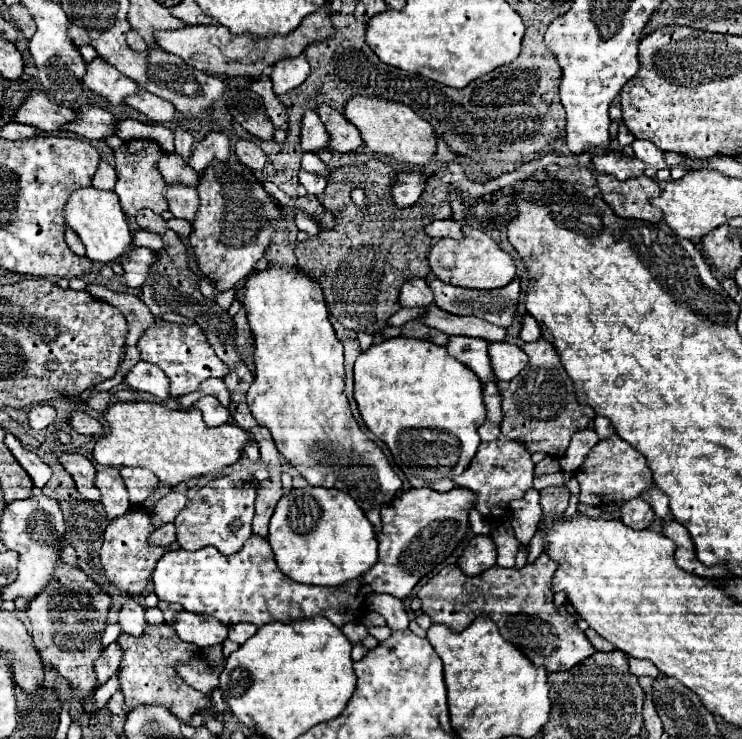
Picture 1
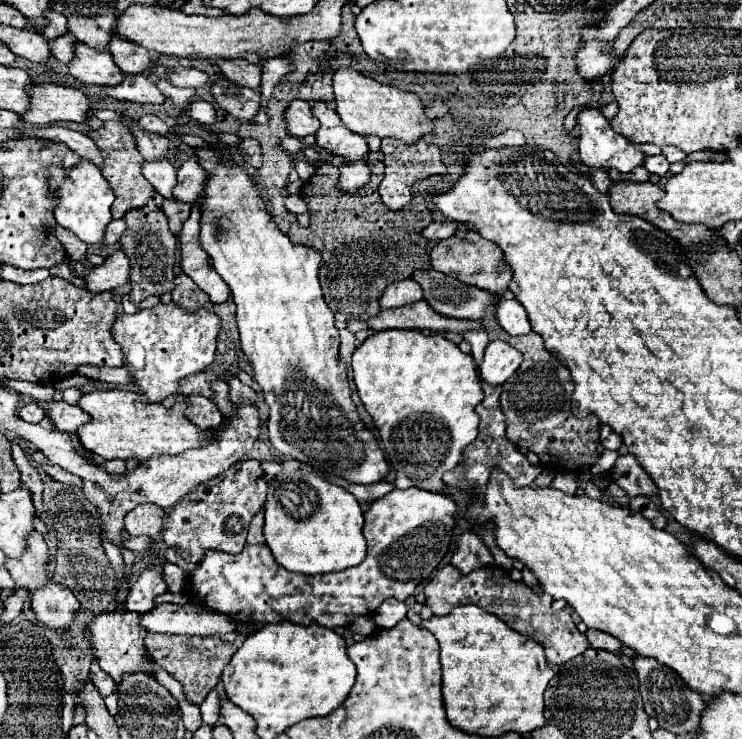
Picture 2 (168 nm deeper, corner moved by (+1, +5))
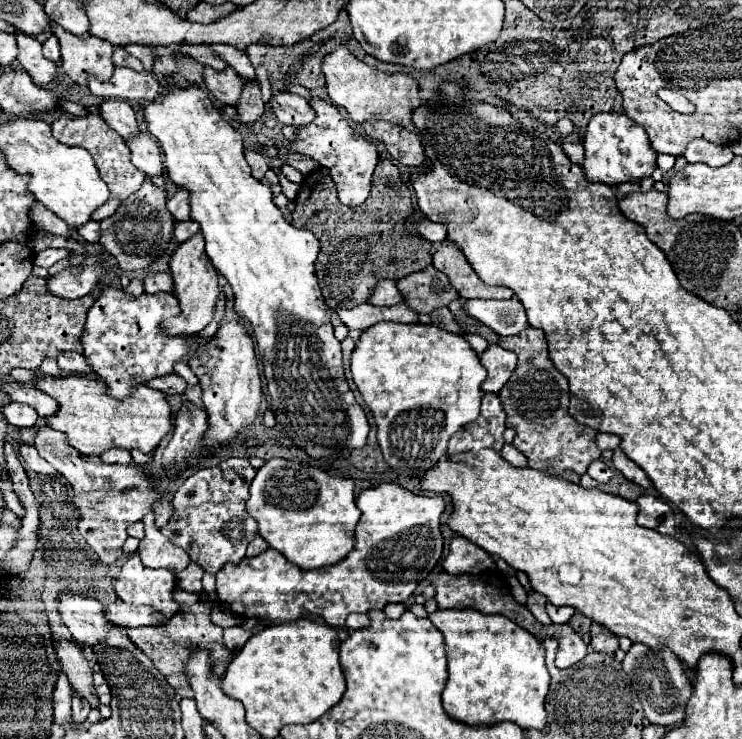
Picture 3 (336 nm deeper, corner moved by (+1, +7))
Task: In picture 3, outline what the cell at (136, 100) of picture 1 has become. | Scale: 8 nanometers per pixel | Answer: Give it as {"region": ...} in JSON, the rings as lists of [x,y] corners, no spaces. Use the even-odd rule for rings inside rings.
{"region":[[[115,67],[109,81],[99,81],[87,77],[87,87],[93,95],[103,99],[145,99],[153,101],[161,93],[161,85],[149,71],[131,71],[125,67]]]}

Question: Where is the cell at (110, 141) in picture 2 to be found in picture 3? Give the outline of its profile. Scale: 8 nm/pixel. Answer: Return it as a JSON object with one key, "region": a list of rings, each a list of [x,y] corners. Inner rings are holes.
{"region":[[[89,113],[89,115],[83,115],[83,117],[67,117],[67,115],[61,115],[59,119],[53,121],[53,137],[63,143],[63,145],[69,145],[69,147],[83,147],[91,153],[99,173],[101,173],[101,179],[107,183],[111,195],[107,199],[105,205],[101,205],[93,215],[91,219],[95,221],[101,221],[109,215],[115,213],[115,209],[121,205],[121,201],[125,201],[131,193],[135,193],[141,183],[145,181],[145,175],[139,173],[139,169],[131,163],[131,153],[125,145],[125,139],[119,137],[119,133],[115,133],[99,115],[95,113]]]}

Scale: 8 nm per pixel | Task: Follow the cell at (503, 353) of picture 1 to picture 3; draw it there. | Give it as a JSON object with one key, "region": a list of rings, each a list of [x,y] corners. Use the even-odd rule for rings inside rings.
{"region":[[[489,345],[489,349],[481,355],[481,363],[487,369],[487,379],[481,389],[487,393],[499,393],[515,369],[517,357],[499,345]]]}

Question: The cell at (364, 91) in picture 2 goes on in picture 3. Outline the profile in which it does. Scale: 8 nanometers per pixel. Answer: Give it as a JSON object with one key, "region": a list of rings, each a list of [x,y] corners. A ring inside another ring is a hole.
{"region":[[[339,45],[331,51],[321,65],[321,71],[327,81],[327,93],[337,107],[347,109],[349,117],[361,125],[367,119],[385,119],[395,125],[411,125],[411,111],[419,107],[417,81],[411,75],[403,73],[383,73],[359,61],[347,47]]]}

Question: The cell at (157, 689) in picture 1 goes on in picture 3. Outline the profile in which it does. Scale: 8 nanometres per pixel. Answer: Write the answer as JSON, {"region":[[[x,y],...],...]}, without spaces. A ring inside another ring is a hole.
{"region":[[[59,595],[57,599],[61,621],[81,647],[95,647],[113,627],[105,619],[103,605],[97,599],[81,595]]]}

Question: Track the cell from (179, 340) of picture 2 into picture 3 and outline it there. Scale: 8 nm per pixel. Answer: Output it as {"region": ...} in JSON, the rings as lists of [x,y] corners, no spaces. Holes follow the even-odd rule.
{"region":[[[103,287],[99,299],[87,313],[83,331],[83,357],[93,373],[103,379],[107,393],[123,399],[135,385],[173,373],[175,361],[189,361],[197,351],[189,351],[191,337],[171,337],[161,331],[163,317],[179,313],[179,301],[173,293],[127,295],[123,289]]]}

